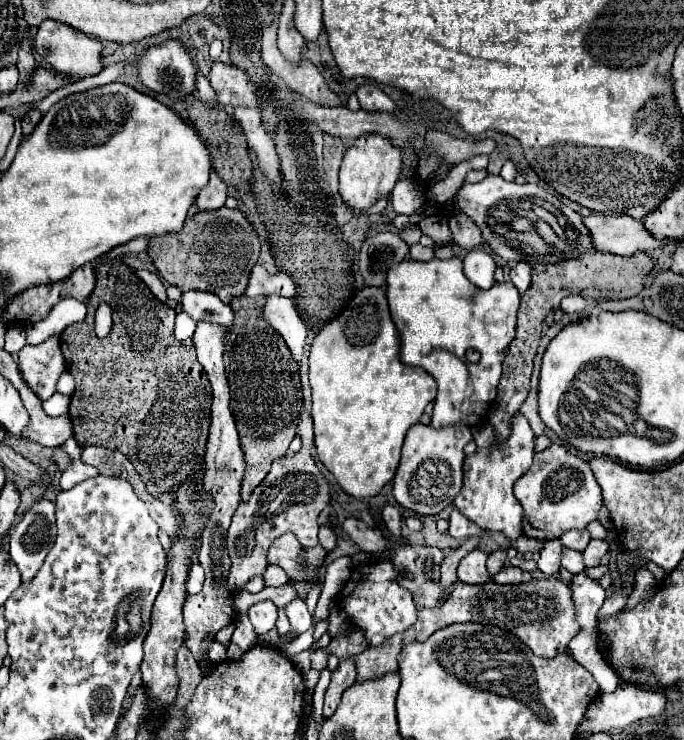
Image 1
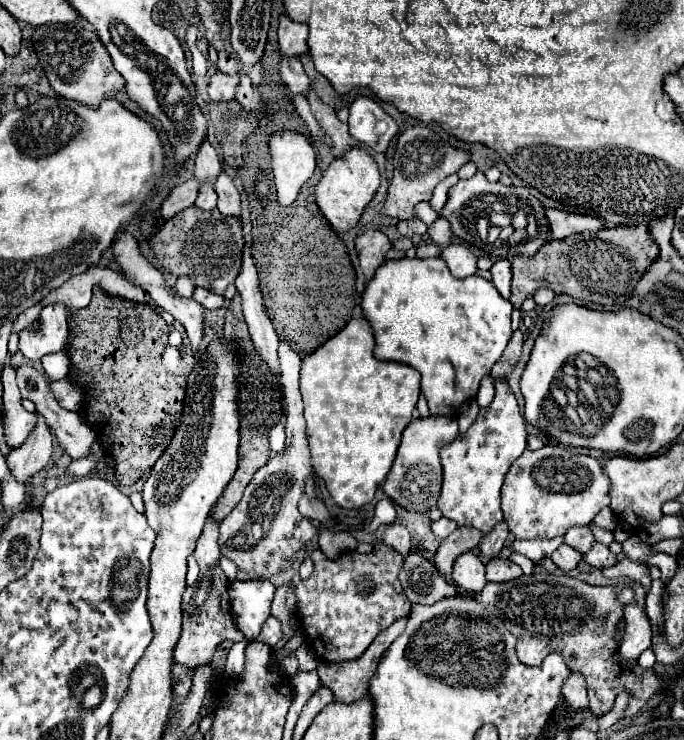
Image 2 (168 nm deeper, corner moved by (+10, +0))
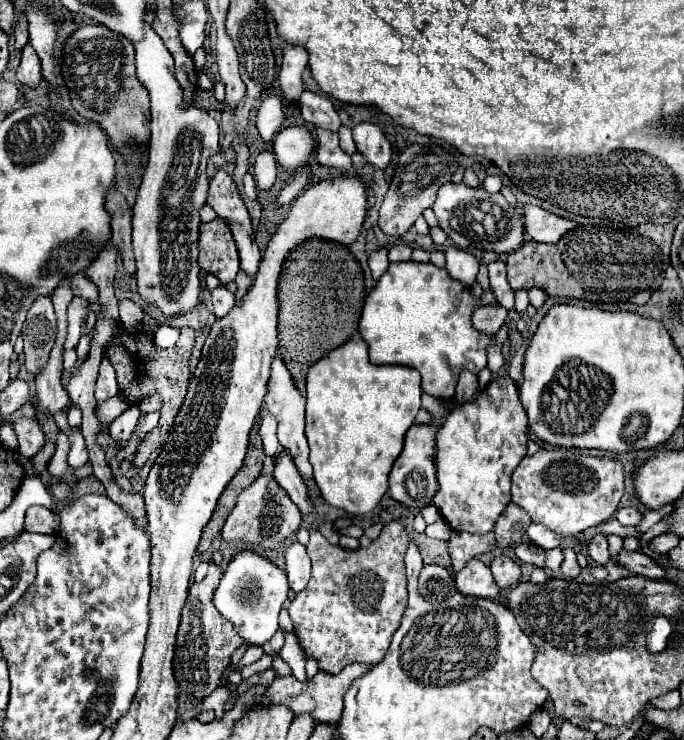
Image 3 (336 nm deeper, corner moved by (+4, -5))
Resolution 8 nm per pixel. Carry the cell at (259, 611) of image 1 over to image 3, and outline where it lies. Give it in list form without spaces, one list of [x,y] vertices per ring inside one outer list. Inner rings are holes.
[[[238,550],[218,582],[214,606],[248,644],[262,646],[278,630],[278,614],[286,602],[286,592],[288,580],[284,570],[254,550]]]

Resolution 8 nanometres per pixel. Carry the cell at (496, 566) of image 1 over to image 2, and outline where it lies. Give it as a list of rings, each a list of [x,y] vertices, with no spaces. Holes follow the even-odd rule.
[[[506,523],[496,525],[496,527],[492,529],[492,533],[488,533],[488,535],[482,537],[480,547],[478,547],[480,553],[482,553],[484,557],[488,557],[488,559],[496,557],[496,555],[500,553],[500,549],[504,547],[506,537],[508,537],[508,525],[506,525]]]

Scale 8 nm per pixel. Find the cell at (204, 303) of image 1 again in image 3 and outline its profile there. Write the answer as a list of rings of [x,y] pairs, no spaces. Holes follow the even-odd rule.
[[[218,286],[212,290],[212,306],[214,306],[216,318],[226,316],[234,308],[234,304],[236,304],[234,294],[230,290],[226,290],[224,286]]]

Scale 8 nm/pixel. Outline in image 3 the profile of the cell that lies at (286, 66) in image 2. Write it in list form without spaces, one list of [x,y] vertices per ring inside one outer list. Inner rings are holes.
[[[306,90],[306,92],[302,92],[298,104],[300,104],[300,110],[302,110],[302,116],[304,116],[306,124],[314,124],[318,128],[338,132],[342,122],[338,118],[332,102],[326,96]]]

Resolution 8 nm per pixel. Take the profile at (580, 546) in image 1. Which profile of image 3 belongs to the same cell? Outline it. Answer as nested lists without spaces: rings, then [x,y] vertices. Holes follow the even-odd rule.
[[[598,534],[598,536],[594,536],[594,538],[588,542],[588,556],[590,556],[590,560],[592,560],[594,564],[598,564],[598,566],[604,566],[604,564],[610,560],[606,536]]]

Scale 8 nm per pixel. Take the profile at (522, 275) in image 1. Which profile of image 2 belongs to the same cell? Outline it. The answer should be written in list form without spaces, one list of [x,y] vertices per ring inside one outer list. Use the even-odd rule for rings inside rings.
[[[500,259],[492,265],[490,269],[492,273],[492,283],[494,287],[500,291],[500,295],[504,299],[510,297],[510,285],[512,285],[512,269],[510,269],[510,261],[508,259]]]

